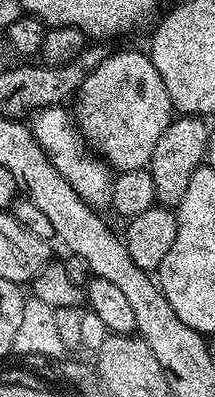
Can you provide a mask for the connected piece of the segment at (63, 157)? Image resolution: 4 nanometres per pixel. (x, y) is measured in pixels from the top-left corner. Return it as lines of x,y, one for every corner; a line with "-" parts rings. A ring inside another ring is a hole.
64,107
43,108
32,117
31,127
33,137
43,146
43,150
51,158
55,170
67,178
67,182
83,198
86,204
90,204
94,210
108,205
113,199
114,173
104,160
98,158
85,143
74,117

